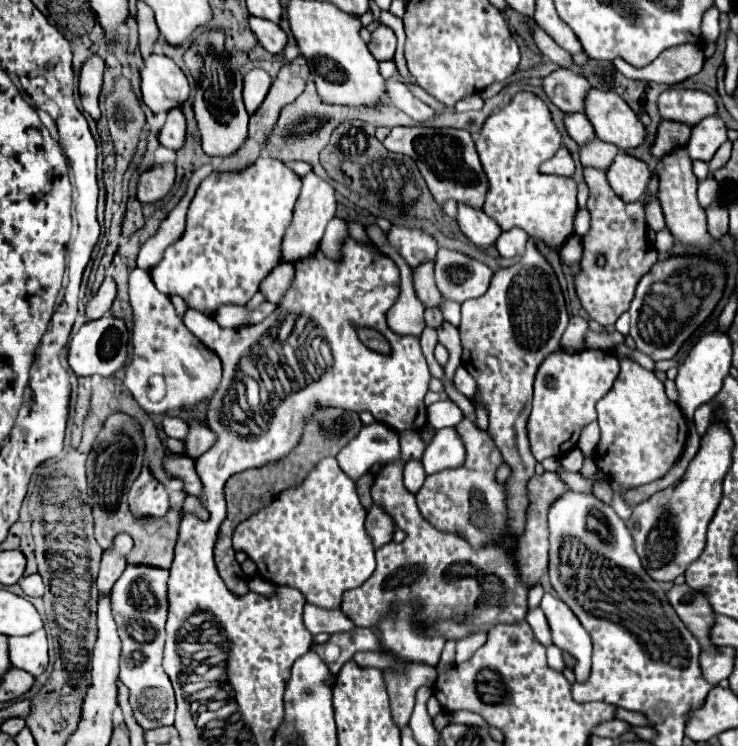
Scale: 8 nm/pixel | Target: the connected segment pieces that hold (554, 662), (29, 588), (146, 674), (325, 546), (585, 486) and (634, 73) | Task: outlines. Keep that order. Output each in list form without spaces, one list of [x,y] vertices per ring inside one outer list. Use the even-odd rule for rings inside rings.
[[[549,645],[549,647],[547,647],[547,661],[549,661],[549,665],[551,665],[553,669],[557,669],[557,671],[563,671],[563,667],[565,667],[563,655],[561,655],[561,651],[559,651],[555,645]]]
[[[35,573],[35,575],[29,575],[29,577],[21,577],[19,581],[21,589],[25,595],[31,595],[31,597],[41,597],[43,591],[45,591],[45,585],[41,581],[41,577]]]
[[[129,565],[111,591],[113,619],[121,637],[121,661],[119,661],[119,679],[129,689],[129,703],[133,707],[135,721],[145,729],[152,730],[163,725],[173,725],[175,717],[175,695],[169,677],[161,667],[163,645],[165,645],[165,617],[167,617],[167,585],[169,571],[149,569],[147,565]],[[143,581],[157,601],[157,611],[139,611],[131,599],[129,589],[133,583]]]
[[[325,457],[309,471],[301,485],[285,489],[269,505],[237,525],[235,551],[247,553],[265,581],[295,587],[305,595],[307,603],[317,607],[337,609],[341,605],[341,595],[365,583],[375,571],[375,547],[365,531],[365,517],[367,511],[355,491],[355,481],[343,473],[335,457]]]
[[[557,467],[555,471],[559,475],[559,479],[571,489],[571,491],[581,491],[581,493],[589,493],[591,491],[591,481],[585,481],[579,473],[567,473],[567,469]]]
[[[679,45],[677,49],[667,49],[665,53],[661,53],[661,57],[657,57],[657,61],[641,69],[629,65],[621,58],[615,59],[612,63],[627,79],[677,85],[697,75],[703,69],[705,57],[703,51],[695,45]]]

